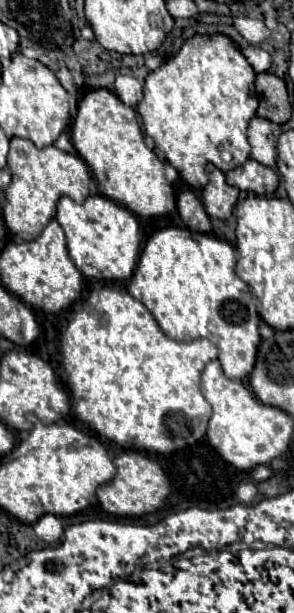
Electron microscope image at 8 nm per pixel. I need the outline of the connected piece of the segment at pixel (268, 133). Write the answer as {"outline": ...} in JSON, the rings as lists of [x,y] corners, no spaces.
{"outline":[[[255,116],[249,122],[249,142],[251,142],[251,158],[265,164],[275,166],[277,158],[277,138],[273,122]]]}

